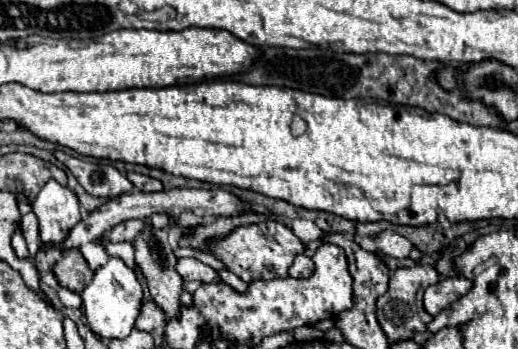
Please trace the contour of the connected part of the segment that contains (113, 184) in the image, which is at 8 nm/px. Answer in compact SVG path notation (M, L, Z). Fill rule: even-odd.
M55 151L55 157L67 169L71 169L71 173L77 177L81 187L93 197L109 197L109 199L113 199L113 197L133 189L131 181L123 173L119 173L113 165L79 161L79 159L63 153L63 151Z

